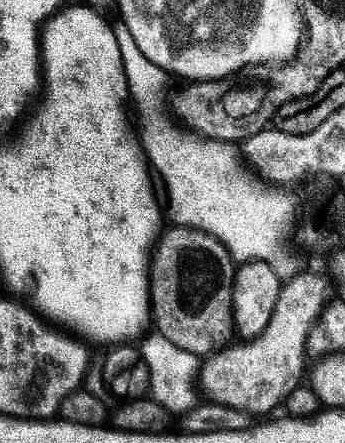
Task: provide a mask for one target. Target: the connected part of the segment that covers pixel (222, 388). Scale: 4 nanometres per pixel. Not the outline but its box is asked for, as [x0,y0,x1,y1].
[200,272,328,416]

